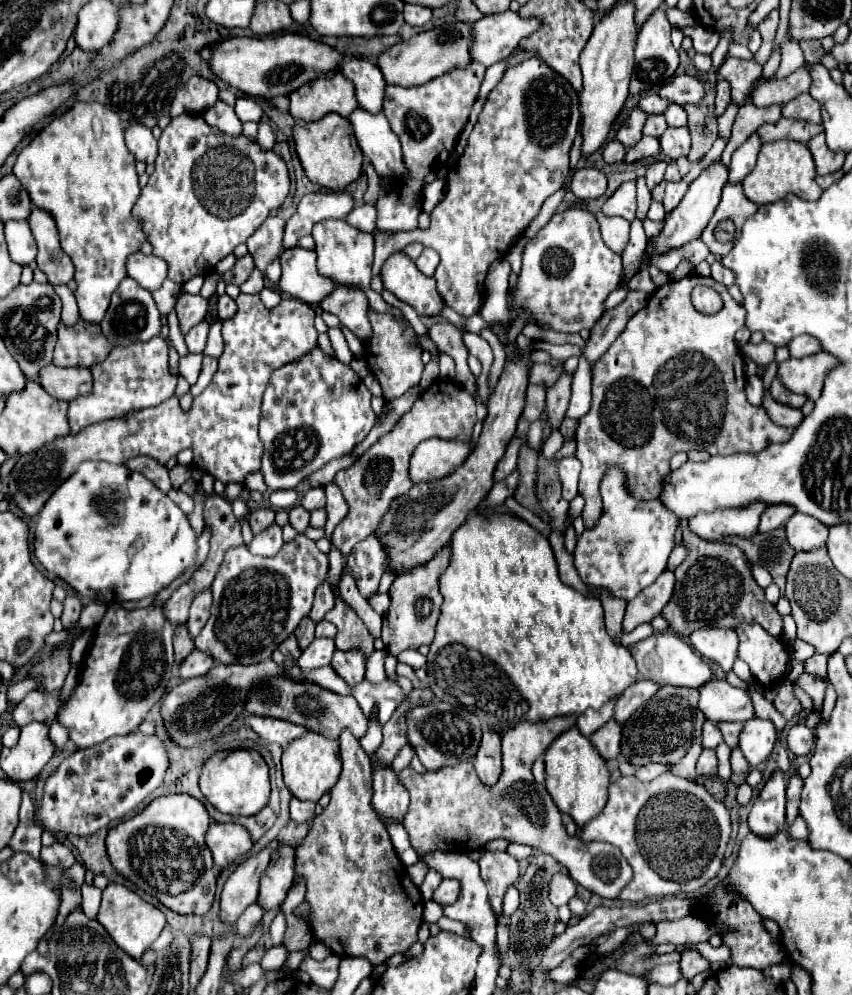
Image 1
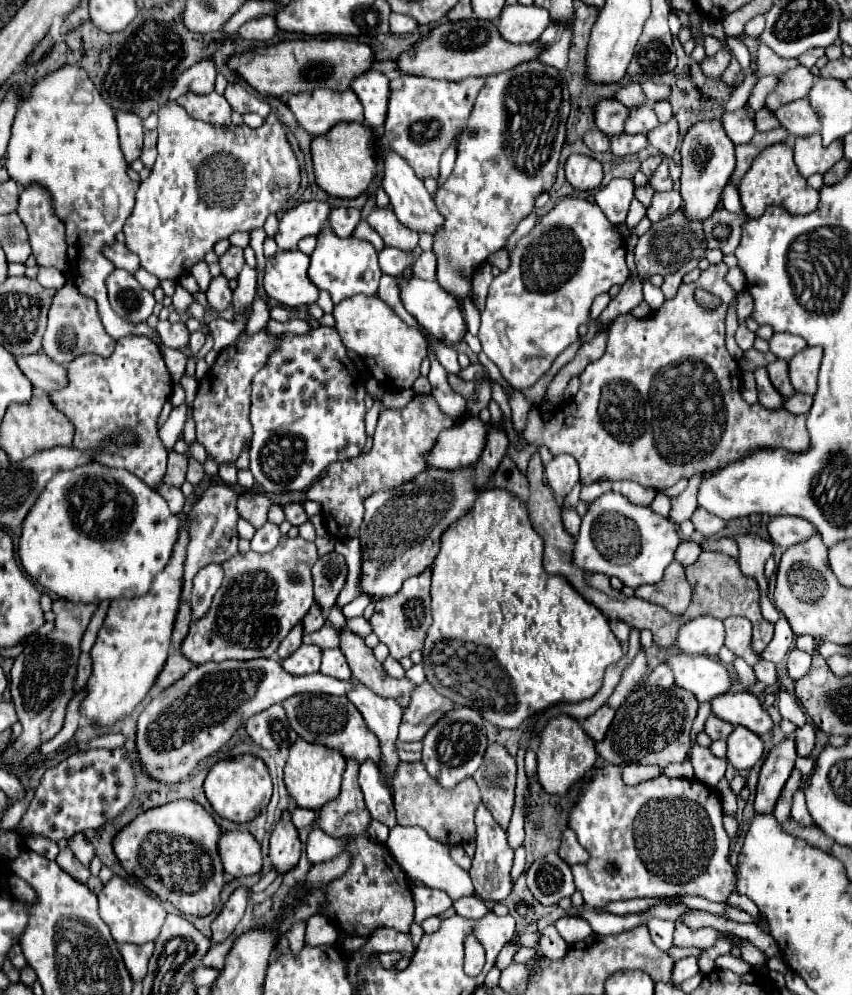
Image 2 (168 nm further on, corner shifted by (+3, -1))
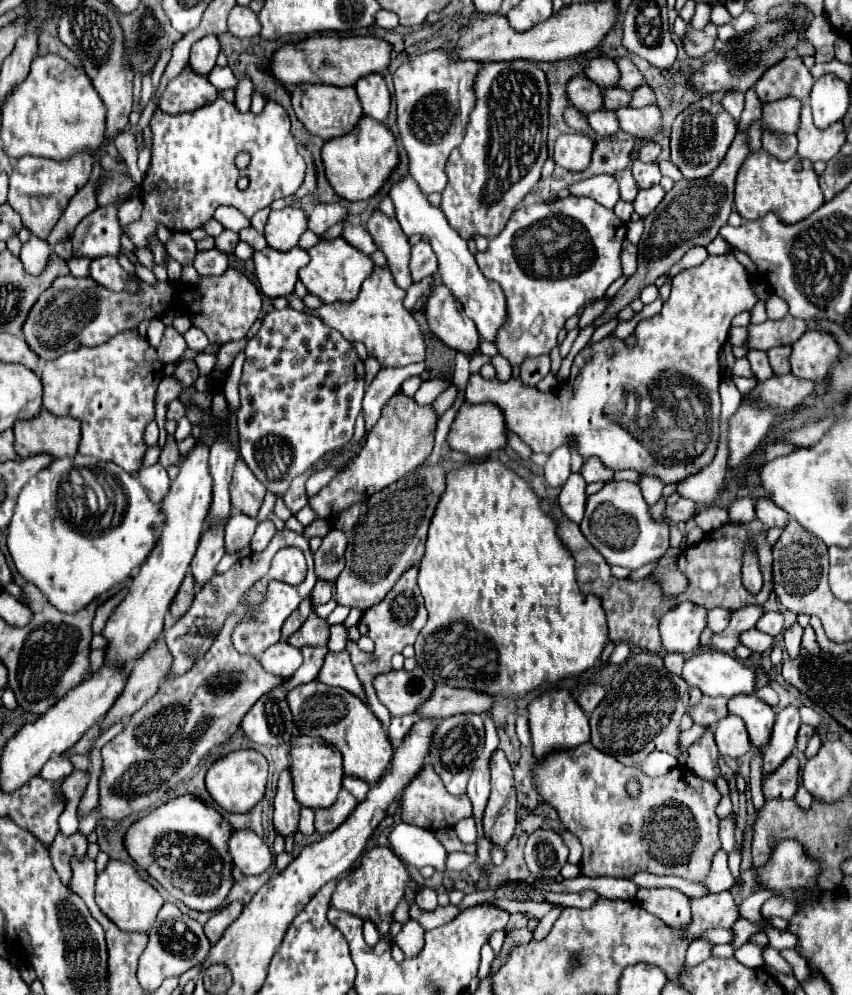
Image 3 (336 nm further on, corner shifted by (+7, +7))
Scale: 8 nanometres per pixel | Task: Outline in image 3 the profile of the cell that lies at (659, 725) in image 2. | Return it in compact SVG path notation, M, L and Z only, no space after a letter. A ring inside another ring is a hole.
M633 653L613 675L605 699L589 713L591 743L621 761L623 765L641 763L653 751L679 757L679 721L689 707L689 685L683 677L669 673L657 653Z

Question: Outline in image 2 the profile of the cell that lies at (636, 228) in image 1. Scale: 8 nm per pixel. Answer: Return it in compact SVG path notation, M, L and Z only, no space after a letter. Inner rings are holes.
M603 293L597 296L591 306L590 317L596 319L602 313L602 311L608 306L611 301L611 297L608 293Z

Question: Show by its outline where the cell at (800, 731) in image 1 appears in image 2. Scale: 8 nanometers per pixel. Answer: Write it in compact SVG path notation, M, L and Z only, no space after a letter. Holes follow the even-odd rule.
M805 723L803 727L799 727L795 731L795 743L797 743L797 755L799 757L809 757L815 745L815 731L809 723Z

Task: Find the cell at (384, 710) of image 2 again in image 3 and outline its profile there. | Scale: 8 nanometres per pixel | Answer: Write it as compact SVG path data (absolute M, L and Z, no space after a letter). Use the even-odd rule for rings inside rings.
M347 651L327 653L325 663L317 675L317 681L325 683L325 685L333 685L333 687L343 687L343 689L351 691L353 695L357 695L359 699L367 701L365 691L361 687L361 681L357 679L355 667L353 667Z

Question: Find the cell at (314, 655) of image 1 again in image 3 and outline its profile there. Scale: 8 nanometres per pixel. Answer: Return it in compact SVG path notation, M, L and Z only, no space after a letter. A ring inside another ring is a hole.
M279 641L277 645L269 647L263 651L263 655L259 657L261 667L265 667L265 671L269 671L271 675L277 677L291 677L293 671L297 671L303 663L301 659L301 651L291 647L285 641Z

